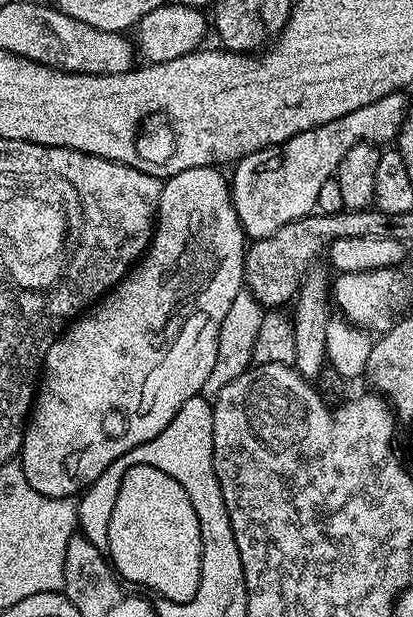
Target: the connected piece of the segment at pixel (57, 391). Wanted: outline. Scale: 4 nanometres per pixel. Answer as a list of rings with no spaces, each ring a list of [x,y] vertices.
[[[206,165],[205,167],[193,167],[189,171],[181,171],[177,175],[166,178],[162,182],[163,190],[159,196],[159,211],[151,234],[151,244],[147,252],[139,258],[131,272],[119,282],[115,288],[103,294],[98,303],[79,314],[66,330],[59,334],[59,338],[49,347],[49,351],[43,360],[41,380],[37,385],[37,396],[33,402],[33,408],[29,414],[27,429],[23,432],[23,447],[21,450],[21,464],[25,471],[25,479],[33,491],[37,491],[46,497],[75,497],[79,495],[86,485],[94,486],[99,476],[121,455],[133,451],[141,443],[161,435],[165,427],[177,415],[177,411],[186,405],[189,399],[200,396],[205,379],[217,360],[218,332],[221,331],[221,323],[225,314],[232,306],[237,293],[245,289],[243,279],[243,255],[245,252],[245,234],[243,225],[235,210],[235,204],[231,202],[231,187],[226,176],[223,177],[218,168]]]

